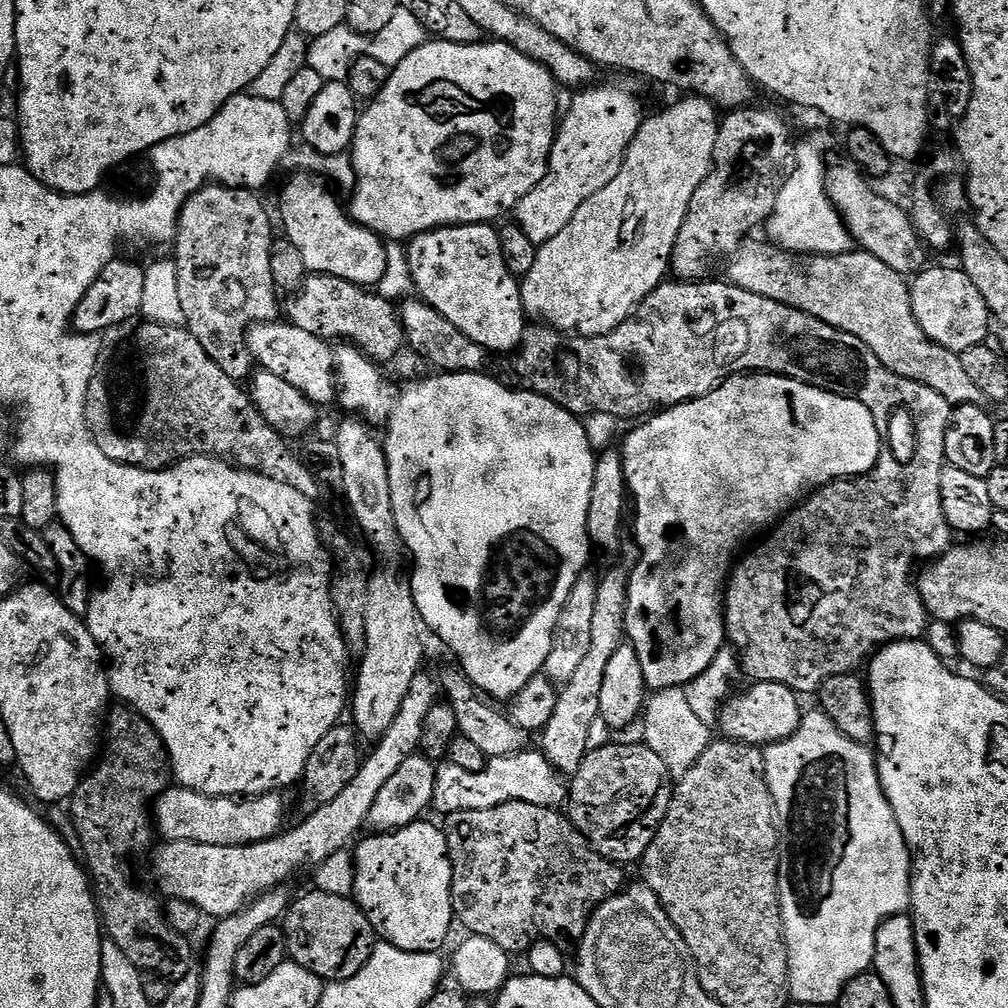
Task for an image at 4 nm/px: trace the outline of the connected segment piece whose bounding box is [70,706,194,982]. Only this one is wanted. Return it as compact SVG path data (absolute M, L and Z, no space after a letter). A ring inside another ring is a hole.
M127 706L113 707L107 713L102 740L102 755L98 763L81 780L70 801L72 824L80 835L79 851L82 853L82 860L98 901L102 928L107 939L124 950L130 962L142 973L153 972L165 976L170 982L175 982L181 980L187 972L193 971L193 941L174 930L171 920L166 915L165 905L155 891L152 893L144 888L136 888L135 882L132 881L132 864L127 860L127 856L135 848L144 848L151 842L152 832L154 836L154 828L150 823L150 802L155 801L156 797L161 796L170 786L168 751L164 749L162 738L154 730L152 723L141 712L135 712Z

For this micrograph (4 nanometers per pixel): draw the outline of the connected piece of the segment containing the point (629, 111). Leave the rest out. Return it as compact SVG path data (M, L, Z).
M600 83L585 86L573 95L576 97L573 98L568 113L565 116L563 113L556 129L556 141L548 159L546 178L542 178L539 186L530 194L526 194L526 198L522 198L522 202L514 209L515 223L519 224L520 229L538 246L554 238L554 234L562 234L570 218L574 218L578 206L582 206L586 198L594 198L594 194L598 194L602 186L610 186L610 182L614 182L630 142L634 142L640 125L646 119L646 111L644 112L643 106L640 105L639 98L626 85Z

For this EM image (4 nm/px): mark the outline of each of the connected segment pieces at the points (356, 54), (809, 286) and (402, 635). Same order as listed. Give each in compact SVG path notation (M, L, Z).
M401 8L400 13L394 18L394 22L390 26L386 26L386 30L382 30L377 36L363 36L349 28L347 23L343 23L334 30L326 30L326 34L311 37L308 45L307 68L316 71L327 83L343 84L347 81L354 62L363 56L378 58L378 62L393 69L404 61L405 56L418 50L425 42L424 23L408 8Z
M756 239L745 240L736 255L727 261L727 283L746 290L750 294L758 294L774 302L782 302L782 306L802 310L846 334L854 334L854 338L862 338L862 342L866 342L866 346L870 346L870 350L878 354L878 358L891 372L916 382L922 382L930 386L932 390L938 390L938 394L942 394L954 406L985 403L982 390L978 390L978 386L974 386L974 382L967 376L959 355L951 352L949 348L942 347L938 342L934 342L924 333L912 309L909 281L899 272L890 270L886 262L874 258L874 254L869 252L853 250L837 256L813 255L810 260L812 264L807 264L809 262L807 259L797 258L790 252L781 250L772 242L763 244L762 241Z
M344 418L334 434L339 457L342 458L342 491L360 527L363 537L379 570L373 571L370 582L370 606L366 606L366 638L362 645L364 661L360 673L355 673L354 687L350 692L350 717L357 733L365 741L375 742L390 730L390 722L398 718L406 694L410 694L410 682L424 665L424 636L420 611L414 602L411 575L404 572L406 549L398 534L398 522L394 522L394 510L390 502L390 474L384 453L384 445L360 418Z

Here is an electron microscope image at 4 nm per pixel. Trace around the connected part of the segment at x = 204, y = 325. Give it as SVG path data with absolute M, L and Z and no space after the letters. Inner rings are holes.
M210 183L199 188L182 210L176 227L176 256L174 263L178 274L178 302L182 302L182 314L189 332L202 342L206 354L222 366L238 382L244 382L253 375L254 361L248 349L248 331L253 324L272 322L281 315L282 304L276 301L278 289L274 274L270 274L272 253L272 220L264 209L255 191L247 188L227 188L224 184Z

